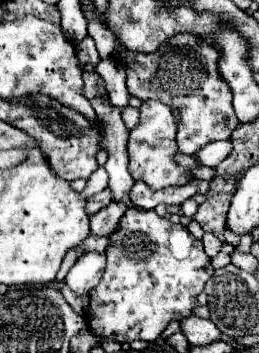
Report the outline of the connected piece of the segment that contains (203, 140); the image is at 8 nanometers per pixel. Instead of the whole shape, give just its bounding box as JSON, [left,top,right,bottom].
[119,34,239,156]

